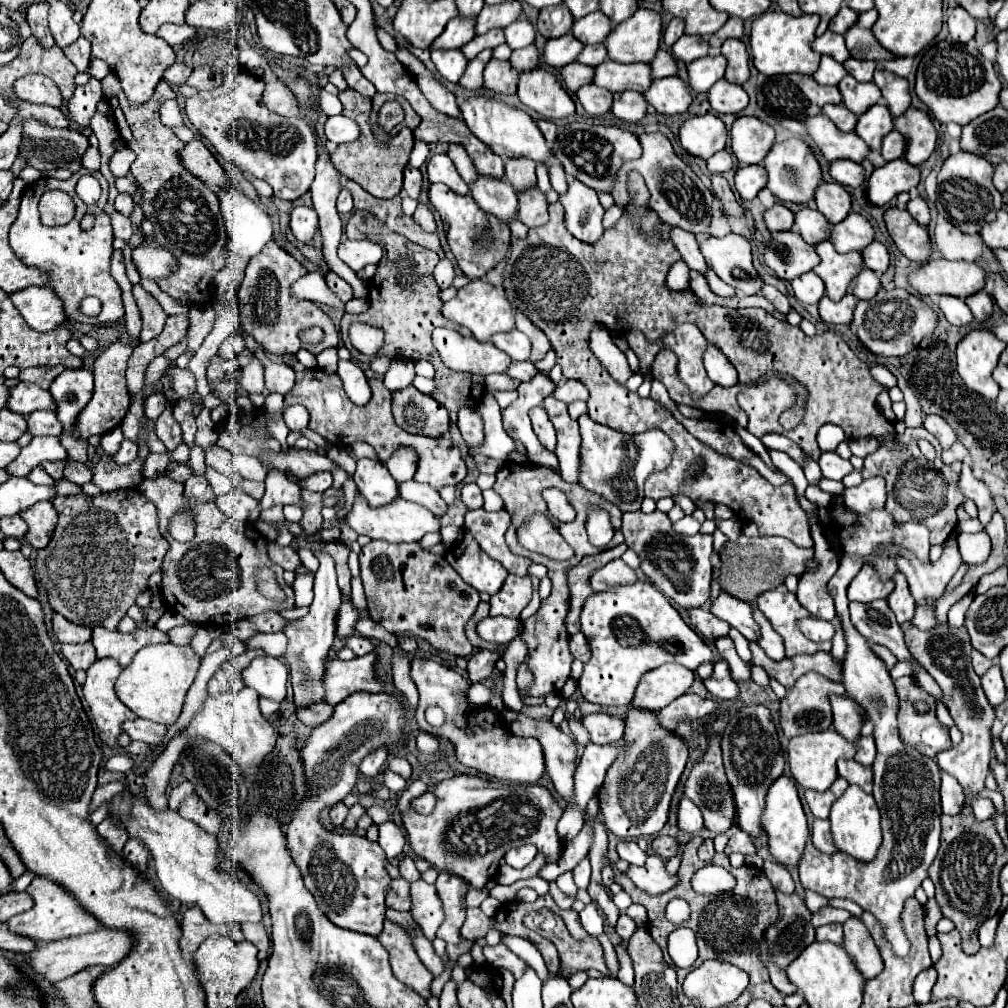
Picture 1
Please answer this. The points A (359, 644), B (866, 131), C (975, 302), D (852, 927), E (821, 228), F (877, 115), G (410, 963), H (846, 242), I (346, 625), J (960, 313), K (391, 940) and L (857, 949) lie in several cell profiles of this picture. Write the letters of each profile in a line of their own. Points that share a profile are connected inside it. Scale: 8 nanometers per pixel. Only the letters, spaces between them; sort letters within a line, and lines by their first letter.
A
B F
C
D L
E
G K
H
I
J

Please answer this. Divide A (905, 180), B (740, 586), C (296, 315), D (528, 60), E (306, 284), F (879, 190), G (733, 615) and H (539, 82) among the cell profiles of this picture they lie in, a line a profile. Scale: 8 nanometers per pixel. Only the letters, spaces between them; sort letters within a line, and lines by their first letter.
A F
B
C
D
E
G
H

